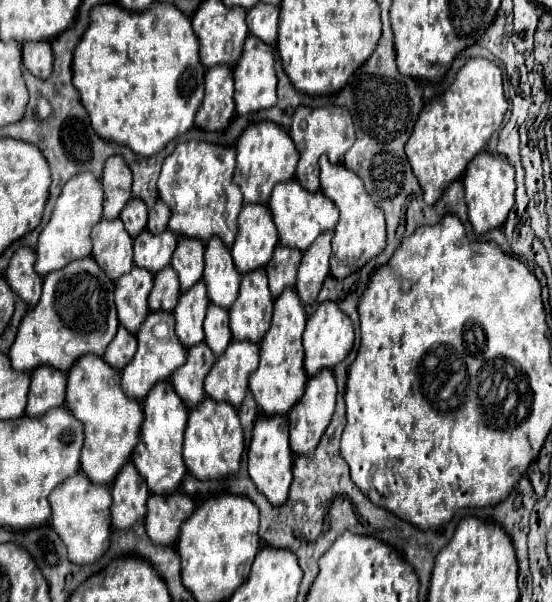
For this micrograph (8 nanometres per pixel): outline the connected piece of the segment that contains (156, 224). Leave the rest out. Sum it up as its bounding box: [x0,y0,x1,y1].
[148,200,170,234]

